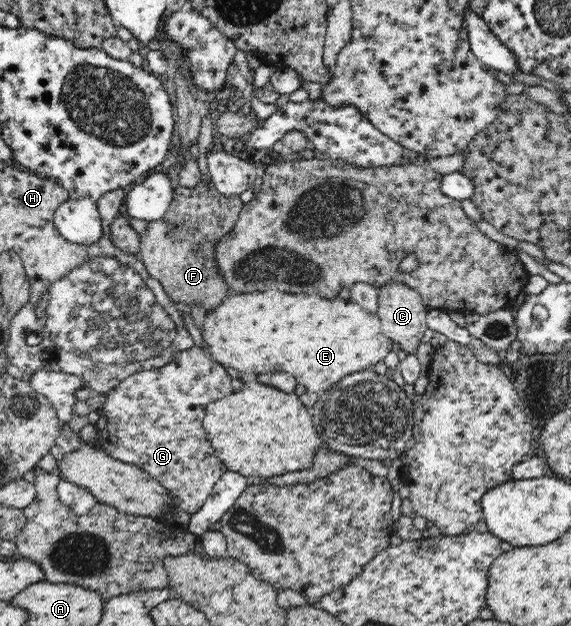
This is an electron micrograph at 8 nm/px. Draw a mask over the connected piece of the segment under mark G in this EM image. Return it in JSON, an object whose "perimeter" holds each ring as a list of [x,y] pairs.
{"perimeter":[[[191,347],[191,349],[177,352],[172,355],[171,362],[167,363],[164,367],[160,369],[153,369],[151,371],[142,371],[141,373],[135,373],[127,379],[123,380],[117,387],[114,387],[107,393],[107,401],[103,404],[102,414],[100,415],[100,420],[96,423],[98,430],[97,438],[101,438],[103,442],[103,449],[115,459],[122,461],[123,463],[129,463],[137,465],[143,468],[151,477],[154,477],[157,481],[161,482],[169,491],[172,491],[172,497],[176,499],[176,503],[179,503],[179,507],[184,509],[189,514],[197,513],[201,509],[205,500],[209,497],[210,493],[213,491],[214,485],[220,480],[220,477],[227,471],[225,469],[225,464],[217,458],[215,449],[207,437],[206,431],[203,427],[203,417],[205,417],[206,407],[213,403],[214,401],[226,398],[228,395],[233,393],[233,381],[232,378],[227,374],[227,371],[212,358],[210,350],[208,347]]]}

